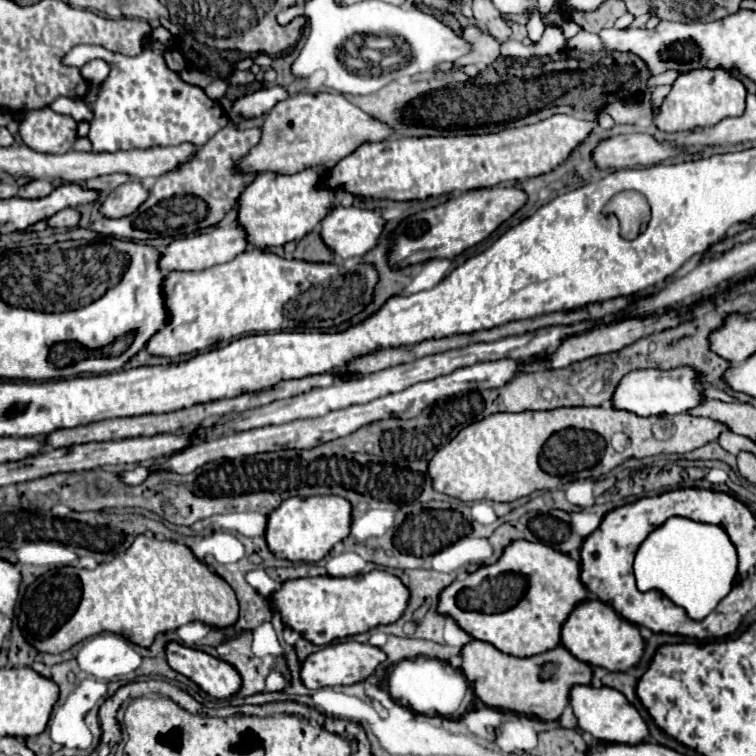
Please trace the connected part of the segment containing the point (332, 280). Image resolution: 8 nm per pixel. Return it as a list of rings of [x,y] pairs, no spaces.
[[[250,248],[226,264],[216,264],[204,272],[168,272],[164,280],[166,306],[170,310],[170,322],[158,334],[152,336],[146,350],[156,356],[184,356],[192,352],[204,352],[216,348],[218,344],[232,342],[234,338],[260,334],[260,332],[282,332],[282,330],[332,330],[344,322],[350,322],[366,304],[372,302],[380,274],[374,264],[354,264],[352,268],[306,262],[306,260],[286,260],[274,252],[260,248]]]

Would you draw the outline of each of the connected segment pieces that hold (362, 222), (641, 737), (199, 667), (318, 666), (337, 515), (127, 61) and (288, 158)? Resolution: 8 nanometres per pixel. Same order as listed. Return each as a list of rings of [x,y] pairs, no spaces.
[[[336,206],[320,226],[322,240],[342,258],[364,256],[378,246],[382,230],[386,226],[384,212],[380,208],[344,208]]]
[[[574,686],[570,692],[570,706],[578,718],[578,726],[590,732],[596,740],[606,744],[642,744],[650,738],[648,726],[638,710],[626,700],[626,696],[614,688],[594,688],[594,686]]]
[[[168,642],[166,660],[172,670],[176,670],[176,672],[184,674],[186,678],[190,678],[192,682],[196,682],[210,696],[228,698],[228,696],[236,694],[240,688],[242,680],[240,680],[238,672],[230,664],[226,664],[202,650],[188,648],[178,642]]]
[[[346,640],[346,642],[336,642],[328,644],[322,650],[310,654],[304,664],[302,664],[302,680],[308,688],[326,688],[326,686],[352,686],[362,680],[368,680],[380,664],[384,664],[386,652],[370,646],[370,644],[360,644],[356,640]]]
[[[342,496],[322,498],[292,498],[284,500],[270,516],[266,526],[266,542],[276,558],[290,562],[320,562],[334,544],[342,542],[350,534],[352,504]]]
[[[74,46],[64,56],[63,64],[82,67],[93,59],[106,60],[112,66],[110,76],[102,82],[98,100],[92,104],[94,120],[90,124],[88,138],[94,146],[94,152],[116,152],[116,150],[134,150],[134,148],[150,148],[150,146],[178,146],[182,142],[202,146],[220,128],[228,126],[228,114],[222,110],[222,106],[216,100],[210,100],[202,88],[182,82],[180,76],[166,66],[162,50],[146,48],[142,54],[130,58],[122,54],[112,54],[102,46]]]
[[[298,94],[278,102],[270,110],[262,126],[262,140],[240,162],[240,170],[296,174],[304,168],[320,168],[322,164],[332,168],[344,156],[350,156],[360,144],[382,142],[392,134],[396,132],[392,132],[388,124],[372,120],[372,116],[360,112],[360,108],[350,104],[342,94]]]

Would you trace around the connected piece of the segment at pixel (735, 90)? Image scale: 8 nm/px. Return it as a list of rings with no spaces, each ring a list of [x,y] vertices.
[[[696,68],[692,72],[684,72],[672,84],[670,94],[658,108],[654,116],[654,124],[664,132],[684,132],[702,126],[714,126],[722,118],[740,116],[744,112],[746,88],[724,68]]]

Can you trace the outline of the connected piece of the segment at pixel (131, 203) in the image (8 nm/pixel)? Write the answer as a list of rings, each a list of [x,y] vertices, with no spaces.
[[[130,180],[108,194],[108,198],[102,202],[100,214],[106,218],[130,216],[146,198],[148,190],[140,184],[140,180]]]

